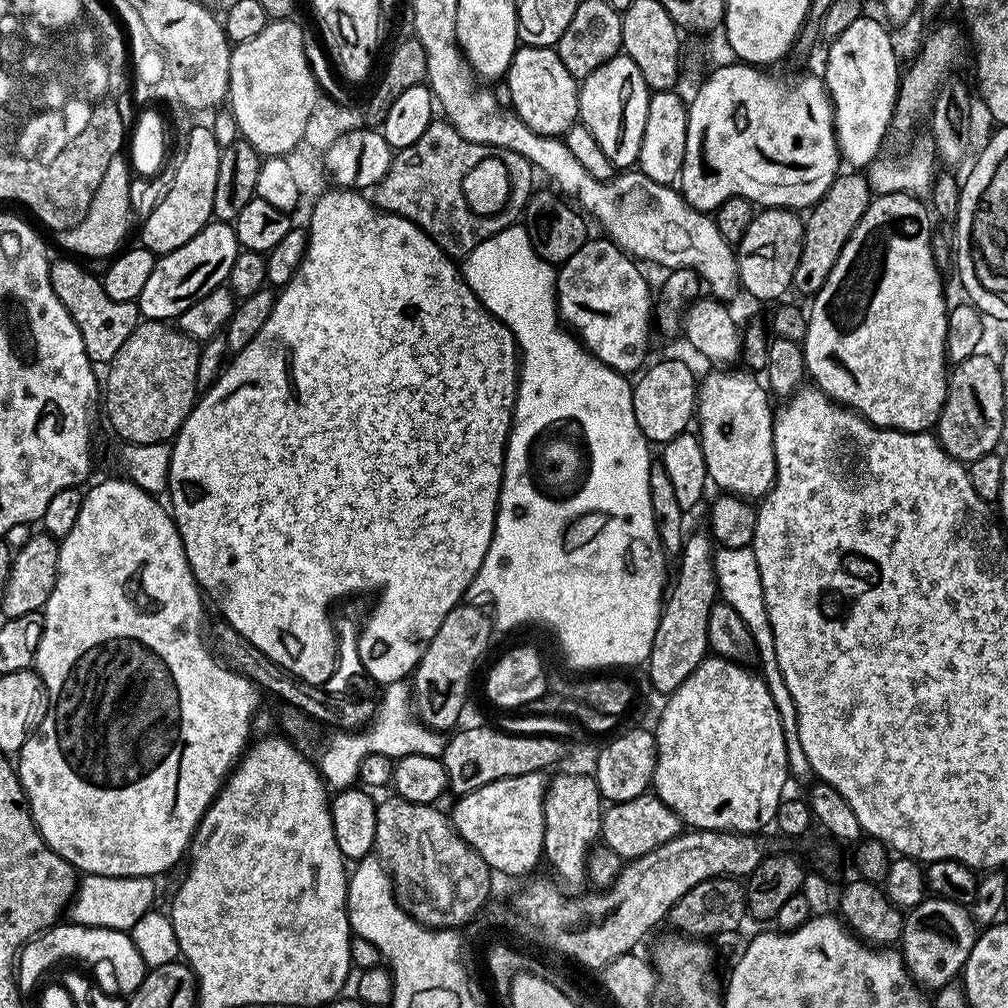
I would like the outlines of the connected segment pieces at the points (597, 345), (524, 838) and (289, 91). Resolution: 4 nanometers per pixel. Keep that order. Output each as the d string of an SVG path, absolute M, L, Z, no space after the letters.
M589 238L582 250L578 250L578 254L559 265L556 274L556 307L561 321L575 333L592 355L618 373L636 374L645 363L648 335L654 332L654 296L651 291L648 293L648 284L640 273L641 265L611 240L599 239Z
M531 772L490 782L455 801L460 808L458 835L488 863L493 873L527 877L544 854L544 772Z
M289 18L286 20L274 20L269 22L255 38L250 38L250 42L242 42L241 44L235 45L230 54L230 78L228 79L228 98L226 104L233 118L236 119L239 139L250 142L250 146L254 146L254 150L258 150L261 157L288 156L289 153L295 153L297 149L301 147L303 135L306 131L306 122L309 121L310 112L318 97L316 76L312 73L311 66L308 65L308 48L304 45L304 28L300 24L295 24L294 21L295 19Z

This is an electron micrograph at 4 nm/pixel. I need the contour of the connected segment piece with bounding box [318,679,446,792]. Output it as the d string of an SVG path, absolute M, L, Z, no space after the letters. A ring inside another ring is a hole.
M405 680L385 687L382 700L377 705L369 726L359 732L337 732L329 740L320 760L318 770L333 791L344 791L358 778L362 758L370 753L380 753L393 760L406 756L439 756L444 753L445 737L435 729L427 728L415 716L411 701L411 685Z

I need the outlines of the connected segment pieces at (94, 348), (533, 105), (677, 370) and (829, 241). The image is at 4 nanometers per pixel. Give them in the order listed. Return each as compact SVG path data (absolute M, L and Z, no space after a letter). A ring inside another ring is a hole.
M75 259L56 260L50 264L50 282L54 286L54 294L66 306L70 318L78 326L82 334L82 342L86 346L86 354L93 362L110 362L118 354L120 347L130 338L130 334L141 323L140 309L133 302L118 302L106 294L103 283L96 280Z
M517 47L506 73L513 98L511 111L516 113L530 130L543 136L563 137L580 118L580 84L562 66L562 58L555 47Z
M660 360L657 364L649 363L639 373L638 379L632 384L632 405L634 406L634 418L638 422L638 430L653 445L663 446L678 438L691 425L698 403L698 376L692 373L692 368L684 360Z
M857 171L839 173L826 194L812 205L804 220L802 254L794 270L792 288L800 291L805 298L811 298L818 290L822 290L826 278L830 278L830 270L834 270L834 262L838 262L838 254L842 254L850 234L854 234L862 214L866 214L872 201L872 187L868 178L863 173L854 172Z

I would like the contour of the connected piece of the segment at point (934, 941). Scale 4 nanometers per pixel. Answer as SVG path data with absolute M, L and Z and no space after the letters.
M939 898L924 899L905 915L900 939L900 953L909 976L917 985L930 990L951 983L962 972L977 935L978 928L965 905Z

